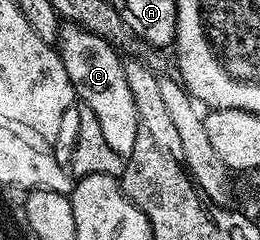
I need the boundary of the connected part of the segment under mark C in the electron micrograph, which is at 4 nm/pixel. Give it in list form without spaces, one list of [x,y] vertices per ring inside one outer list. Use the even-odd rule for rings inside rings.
[[[71,22],[60,29],[58,51],[77,97],[94,110],[109,145],[119,156],[127,158],[134,150],[134,138],[138,134],[138,110],[134,106],[134,94],[130,94],[130,85],[126,83],[120,52],[110,41]]]

